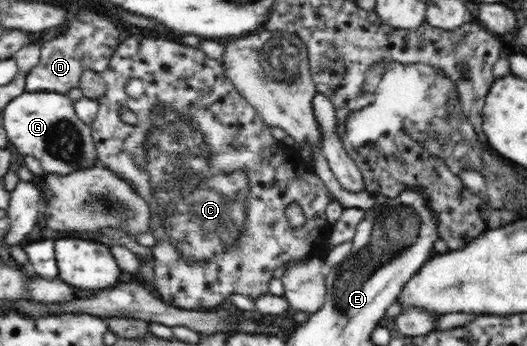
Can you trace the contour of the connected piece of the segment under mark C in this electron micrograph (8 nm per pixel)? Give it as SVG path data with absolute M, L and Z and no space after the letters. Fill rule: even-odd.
M146 32L144 34L136 34L128 36L118 45L114 56L110 58L109 68L102 71L102 78L107 81L108 90L98 100L98 112L95 120L91 124L92 139L97 150L97 157L114 173L126 179L134 191L140 197L148 201L150 205L150 226L148 230L156 238L156 244L150 248L153 251L155 288L153 292L164 302L174 305L178 308L186 310L215 310L219 308L222 302L227 301L230 294L243 294L251 300L268 293L268 283L272 280L274 270L278 267L285 266L290 260L300 260L320 256L324 253L329 234L331 233L331 225L327 221L325 212L328 203L333 197L328 192L328 188L314 172L312 166L303 161L302 154L299 149L290 145L290 142L284 144L278 138L272 136L271 128L268 127L256 112L256 109L248 104L248 101L236 90L236 87L226 78L224 65L218 60L208 58L201 49L192 48L176 39L169 39L158 35L151 35ZM130 78L140 78L148 87L148 91L141 99L134 101L124 90L126 83ZM122 107L132 109L138 115L137 124L130 125L124 121L120 121L119 110ZM290 202L295 202L304 213L306 222L301 227L292 227L286 219L286 206Z

